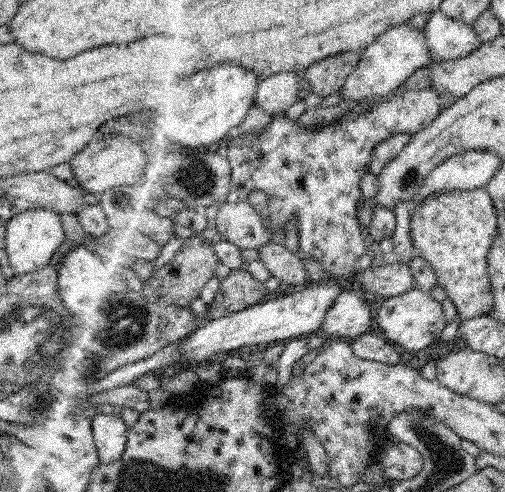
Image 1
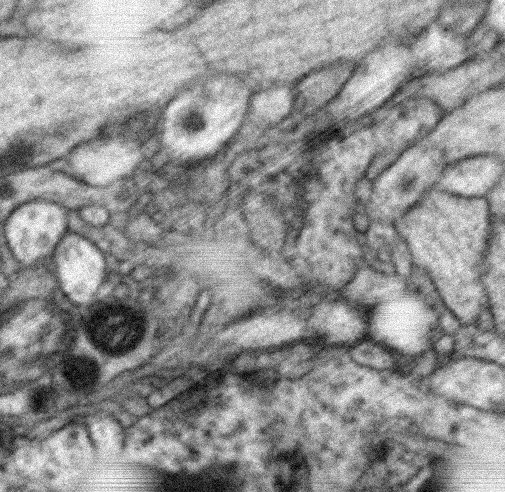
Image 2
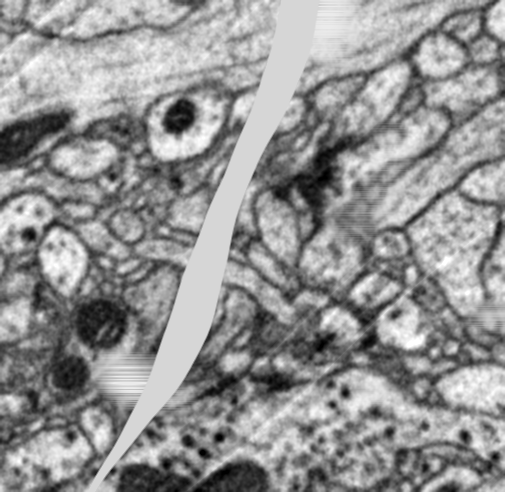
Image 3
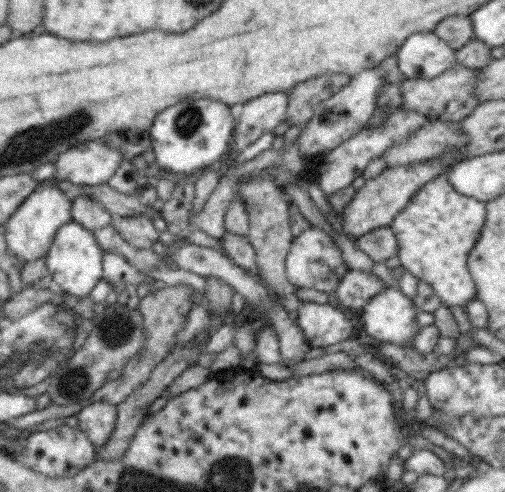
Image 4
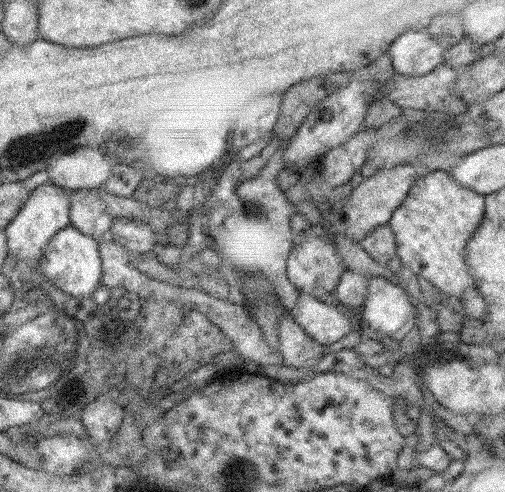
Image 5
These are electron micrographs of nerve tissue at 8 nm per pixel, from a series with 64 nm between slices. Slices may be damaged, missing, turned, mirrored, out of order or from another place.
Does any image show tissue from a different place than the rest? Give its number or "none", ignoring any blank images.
none

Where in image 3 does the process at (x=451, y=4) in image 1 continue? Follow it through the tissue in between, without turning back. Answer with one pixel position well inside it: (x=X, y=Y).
(x=466, y=29)

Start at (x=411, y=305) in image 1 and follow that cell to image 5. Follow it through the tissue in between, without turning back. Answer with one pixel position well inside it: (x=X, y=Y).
(x=386, y=306)

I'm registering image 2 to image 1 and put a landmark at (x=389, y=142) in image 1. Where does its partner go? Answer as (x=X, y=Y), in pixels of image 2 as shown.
(x=387, y=148)

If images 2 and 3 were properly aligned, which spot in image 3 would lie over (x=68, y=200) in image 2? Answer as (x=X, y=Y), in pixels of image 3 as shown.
(x=55, y=195)

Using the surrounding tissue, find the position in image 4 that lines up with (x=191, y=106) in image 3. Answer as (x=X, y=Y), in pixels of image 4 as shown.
(x=201, y=110)

